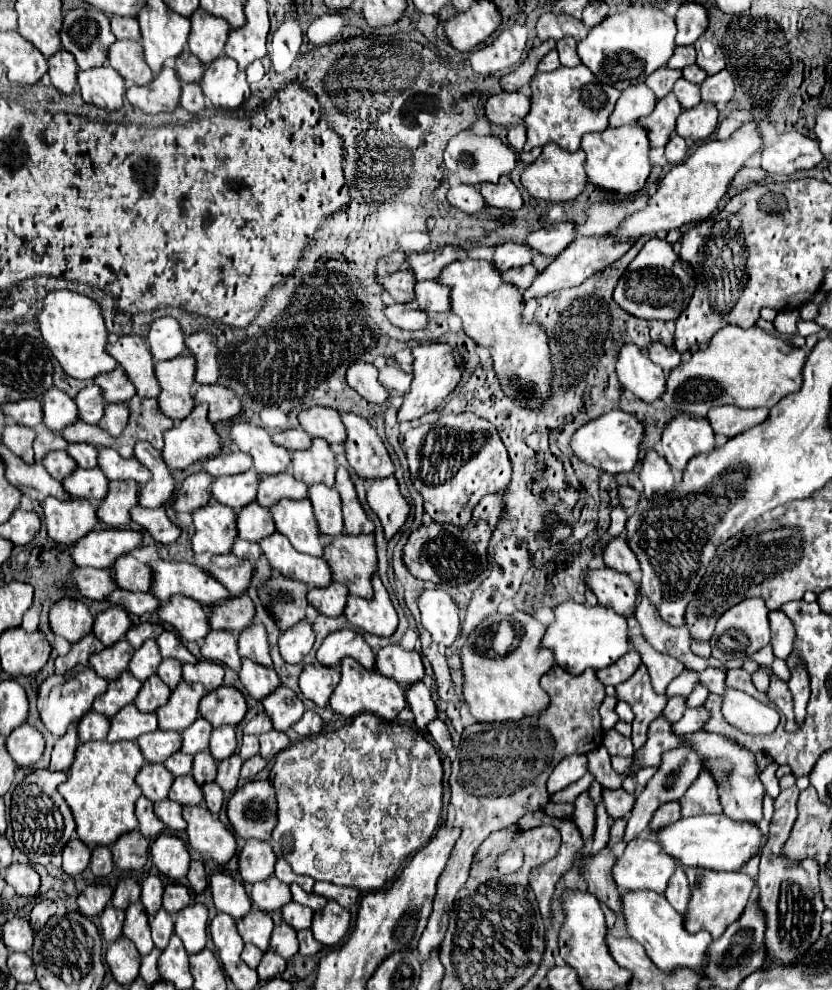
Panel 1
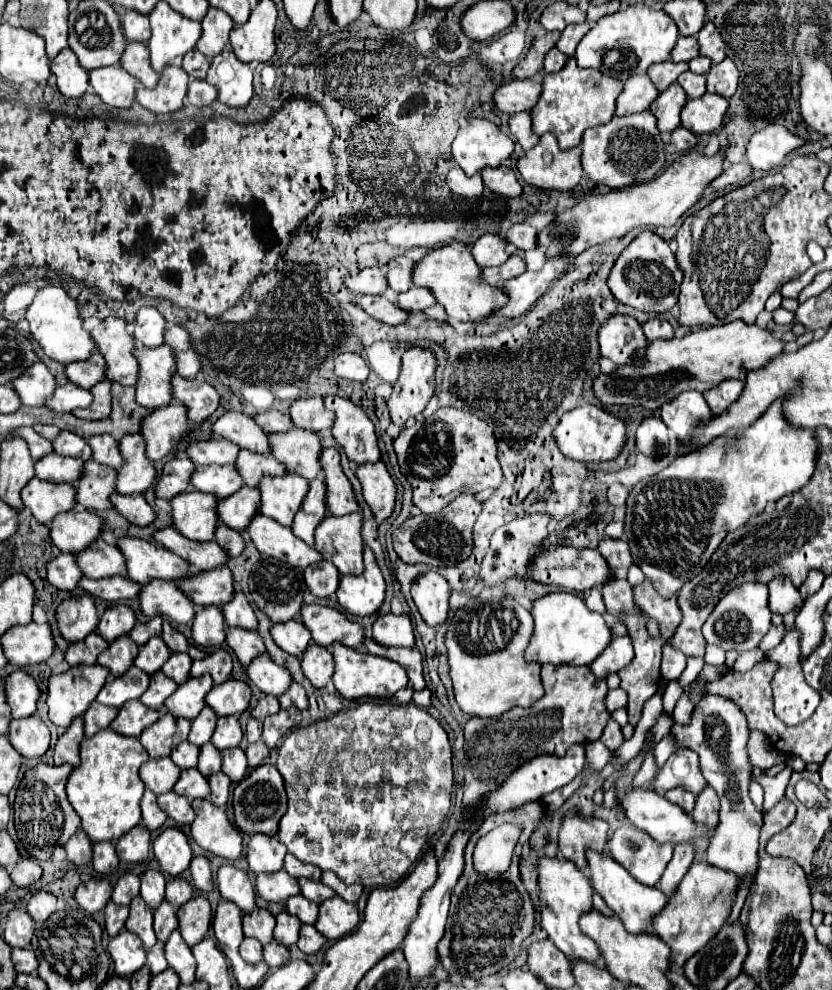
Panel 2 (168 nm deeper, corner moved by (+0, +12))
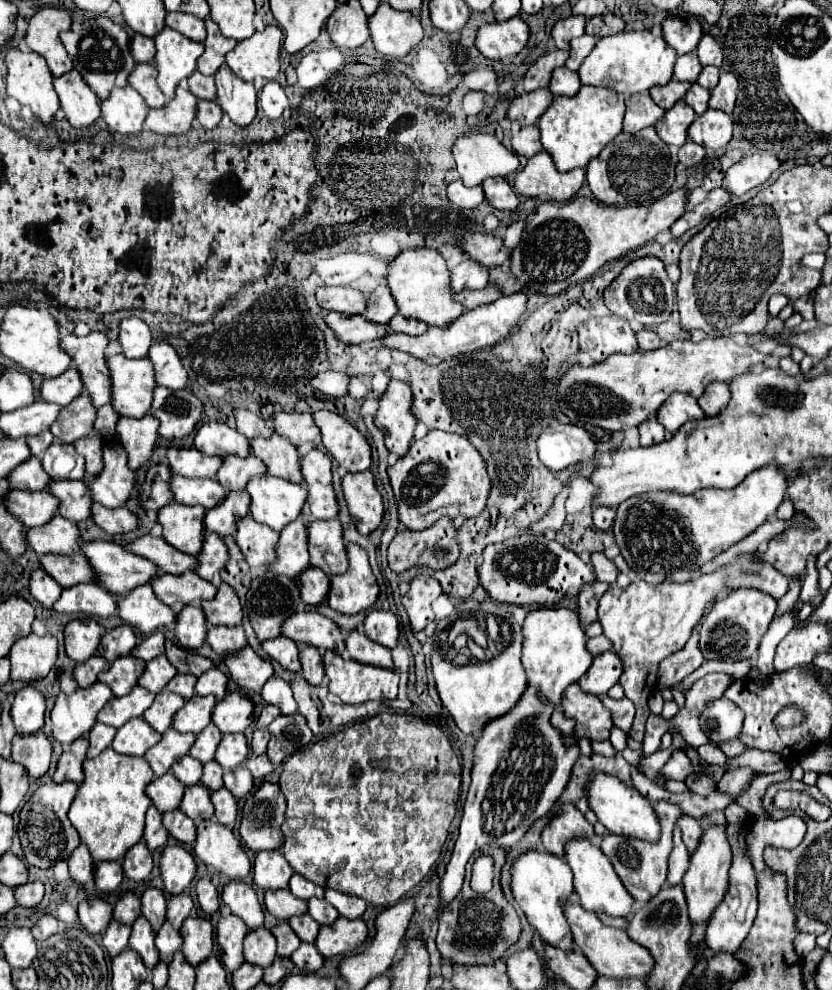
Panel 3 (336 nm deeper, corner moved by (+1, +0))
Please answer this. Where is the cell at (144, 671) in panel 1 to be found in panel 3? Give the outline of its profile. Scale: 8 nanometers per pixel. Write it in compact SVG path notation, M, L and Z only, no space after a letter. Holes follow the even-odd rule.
M162 654L162 656L158 656L158 658L154 658L154 660L150 660L150 662L146 664L146 670L144 670L144 674L140 676L138 684L140 684L142 688L150 690L152 694L158 694L158 692L170 682L170 678L174 678L174 674L176 674L176 668L174 668L174 666L168 662L168 658Z

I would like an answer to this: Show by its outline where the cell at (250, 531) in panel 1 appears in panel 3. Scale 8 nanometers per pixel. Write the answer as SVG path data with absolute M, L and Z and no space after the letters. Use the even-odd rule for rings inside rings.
M228 492L226 502L214 510L206 510L204 528L206 532L216 532L218 536L228 536L236 532L236 524L242 516L250 512L250 494L246 492Z

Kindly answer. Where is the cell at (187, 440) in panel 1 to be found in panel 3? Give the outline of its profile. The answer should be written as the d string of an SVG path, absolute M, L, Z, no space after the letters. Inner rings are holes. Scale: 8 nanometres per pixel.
M146 414L144 418L126 418L120 416L116 422L116 432L122 442L122 446L128 452L128 464L132 470L138 470L144 466L154 452L154 446L158 442L158 418L152 414Z

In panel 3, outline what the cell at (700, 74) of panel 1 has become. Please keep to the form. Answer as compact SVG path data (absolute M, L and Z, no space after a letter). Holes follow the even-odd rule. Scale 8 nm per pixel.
M704 66L696 82L698 82L702 88L712 90L712 88L718 84L718 76L720 76L720 70L718 70L716 66Z

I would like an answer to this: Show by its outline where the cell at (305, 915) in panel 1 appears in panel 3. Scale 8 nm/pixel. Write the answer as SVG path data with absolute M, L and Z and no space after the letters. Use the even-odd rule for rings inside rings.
M302 914L302 916L294 916L288 920L288 924L292 926L292 930L298 934L298 938L302 942L314 942L320 924L314 922L314 918L310 918L310 914Z

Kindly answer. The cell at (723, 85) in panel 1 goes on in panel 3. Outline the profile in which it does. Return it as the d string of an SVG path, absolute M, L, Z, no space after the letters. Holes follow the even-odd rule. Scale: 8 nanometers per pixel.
M722 72L718 86L710 92L710 108L718 108L726 114L732 114L738 92L738 78L732 72Z

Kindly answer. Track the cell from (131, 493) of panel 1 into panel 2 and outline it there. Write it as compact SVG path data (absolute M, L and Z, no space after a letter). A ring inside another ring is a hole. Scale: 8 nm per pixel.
M87 460L83 466L83 476L75 482L75 500L87 510L107 510L111 508L109 496L115 492L115 470L103 466L95 460Z

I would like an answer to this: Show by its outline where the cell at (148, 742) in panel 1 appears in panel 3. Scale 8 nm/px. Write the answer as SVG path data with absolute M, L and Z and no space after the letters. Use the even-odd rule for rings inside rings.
M174 728L166 730L162 734L162 740L154 748L150 748L144 756L154 770L154 778L160 778L162 774L166 774L178 758L188 754L194 740L196 740L194 734L180 734Z

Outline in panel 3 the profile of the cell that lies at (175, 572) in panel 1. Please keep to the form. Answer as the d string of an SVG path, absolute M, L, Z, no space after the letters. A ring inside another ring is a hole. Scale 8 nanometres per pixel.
M94 540L82 546L82 552L94 566L94 572L100 578L100 586L114 596L128 594L134 590L134 586L152 582L152 578L158 574L154 562L124 550L122 544L116 542Z

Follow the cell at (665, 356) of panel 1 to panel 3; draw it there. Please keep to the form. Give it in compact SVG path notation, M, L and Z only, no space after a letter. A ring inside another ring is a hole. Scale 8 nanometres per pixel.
M640 330L636 334L638 334L638 346L640 346L640 350L654 350L654 348L662 346L660 336L656 332L652 332L652 330Z

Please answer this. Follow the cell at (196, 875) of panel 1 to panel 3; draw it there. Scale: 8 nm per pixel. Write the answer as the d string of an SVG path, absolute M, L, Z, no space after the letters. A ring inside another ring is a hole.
M208 876L200 878L196 884L196 894L198 894L198 904L202 908L202 912L206 914L214 914L220 906L220 898L216 892L216 886L210 882Z

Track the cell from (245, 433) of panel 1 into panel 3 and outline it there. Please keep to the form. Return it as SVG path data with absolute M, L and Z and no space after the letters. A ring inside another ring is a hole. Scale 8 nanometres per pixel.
M224 422L202 424L194 438L194 446L208 456L250 456L250 440Z

